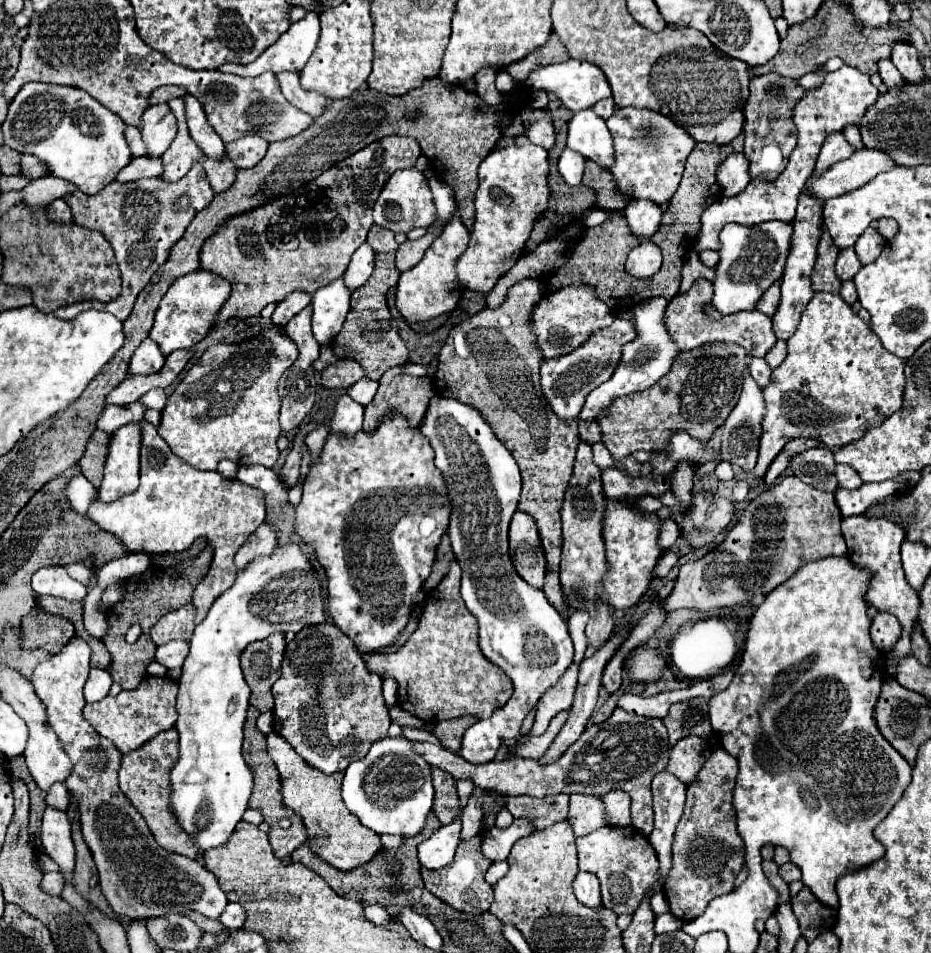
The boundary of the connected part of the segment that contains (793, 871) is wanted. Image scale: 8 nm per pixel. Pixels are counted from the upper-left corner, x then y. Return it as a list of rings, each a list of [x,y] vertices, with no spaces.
[[[785,863],[779,867],[779,875],[787,881],[787,883],[793,883],[793,881],[799,881],[801,879],[801,871],[797,865],[793,863]]]

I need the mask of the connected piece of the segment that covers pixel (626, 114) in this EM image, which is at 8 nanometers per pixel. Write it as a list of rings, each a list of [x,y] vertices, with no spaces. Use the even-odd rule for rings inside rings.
[[[621,107],[607,119],[615,141],[615,165],[611,173],[623,195],[631,199],[651,199],[659,205],[669,201],[679,187],[685,161],[695,147],[695,139],[665,115],[651,109]]]

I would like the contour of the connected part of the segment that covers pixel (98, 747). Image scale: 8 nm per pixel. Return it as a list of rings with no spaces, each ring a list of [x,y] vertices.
[[[73,637],[59,655],[35,667],[33,687],[47,707],[47,721],[59,735],[65,753],[73,763],[73,773],[65,785],[75,793],[81,811],[81,831],[99,869],[99,883],[113,911],[125,919],[143,921],[167,913],[199,911],[209,919],[219,919],[227,905],[217,877],[201,861],[165,851],[151,835],[143,815],[129,803],[117,783],[121,753],[95,733],[83,717],[83,685],[89,675],[91,649],[81,637]]]

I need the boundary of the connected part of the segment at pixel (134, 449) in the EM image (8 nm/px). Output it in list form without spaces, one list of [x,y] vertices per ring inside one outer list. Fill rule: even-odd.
[[[129,423],[113,433],[99,501],[111,503],[139,487],[139,443],[139,423]]]

